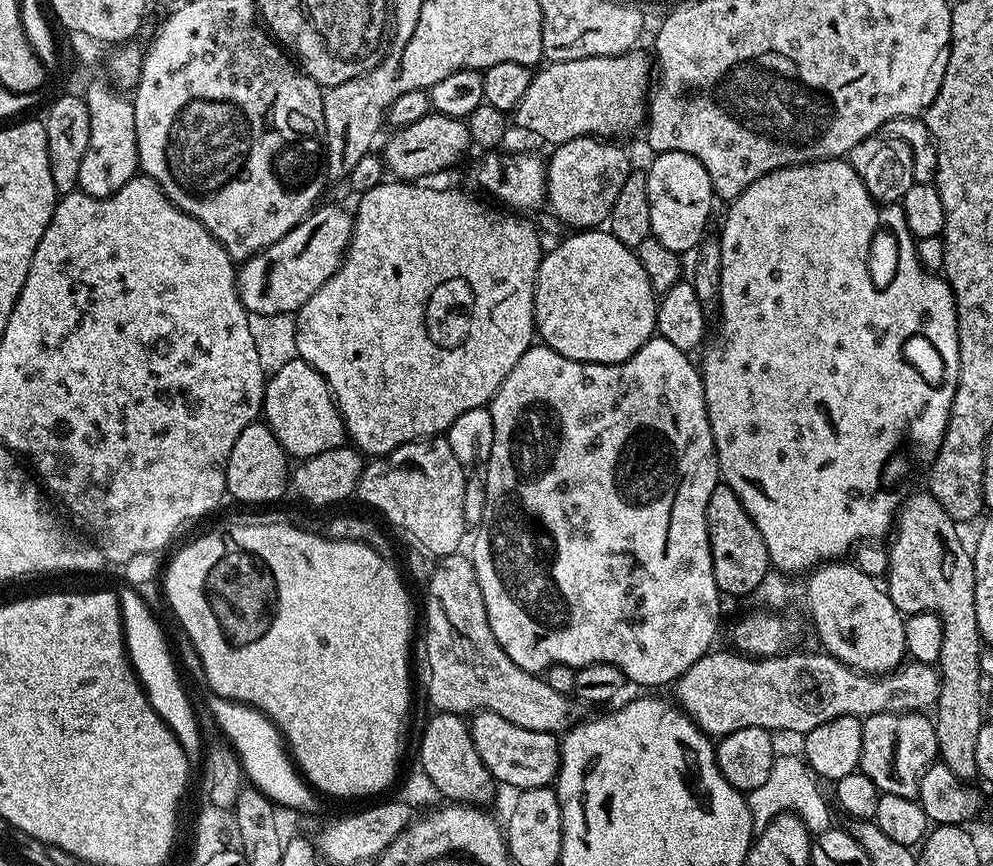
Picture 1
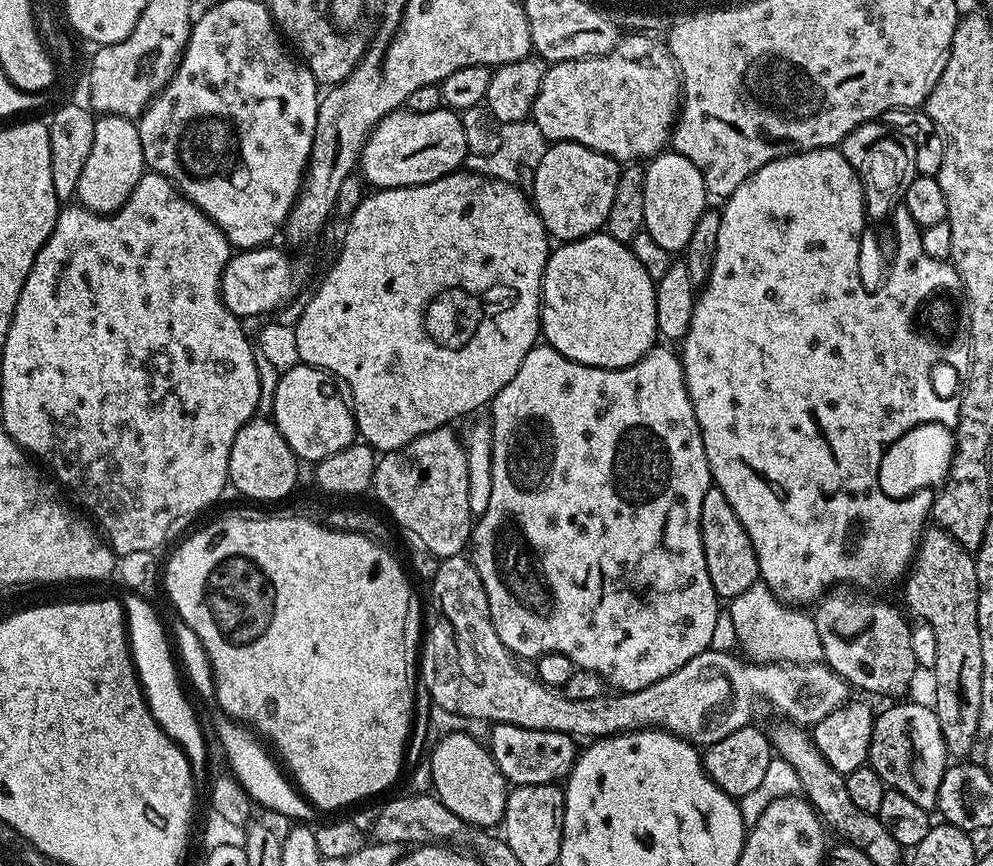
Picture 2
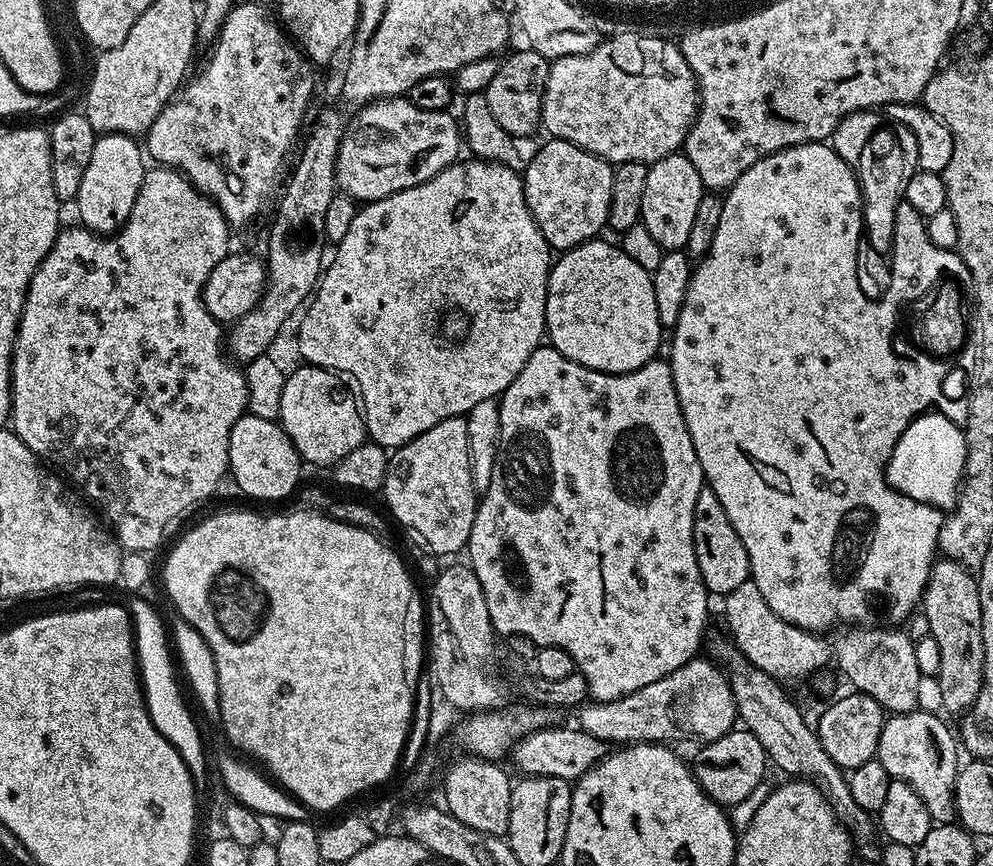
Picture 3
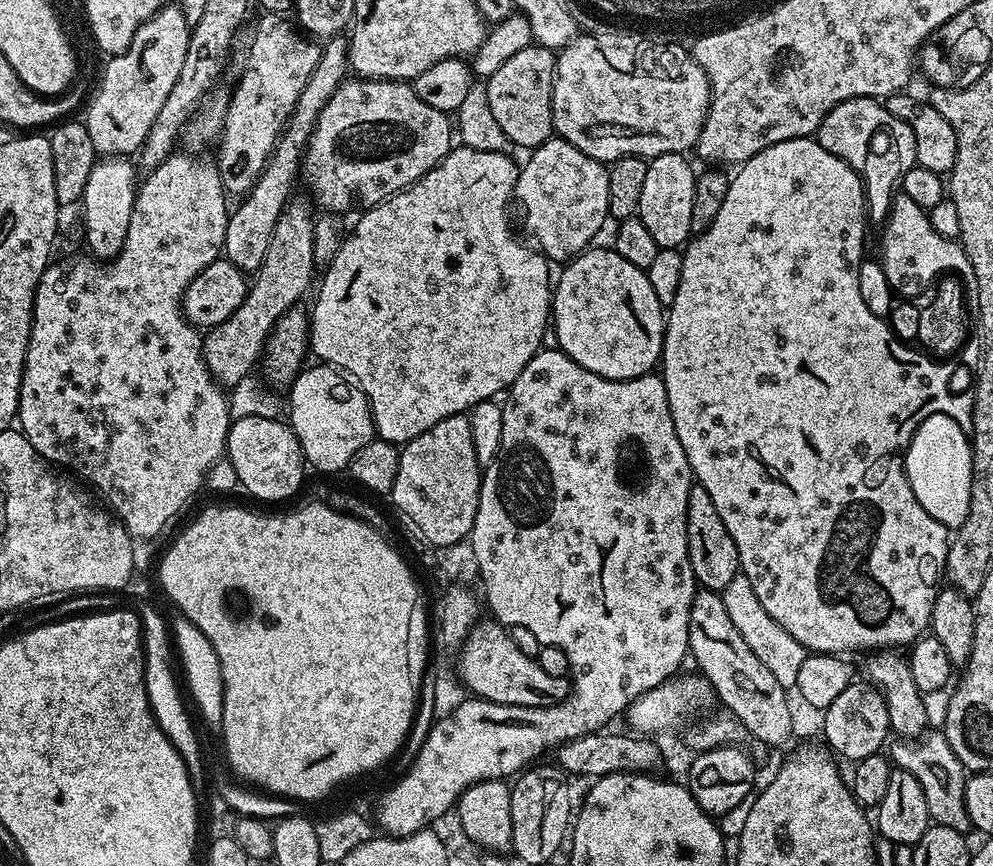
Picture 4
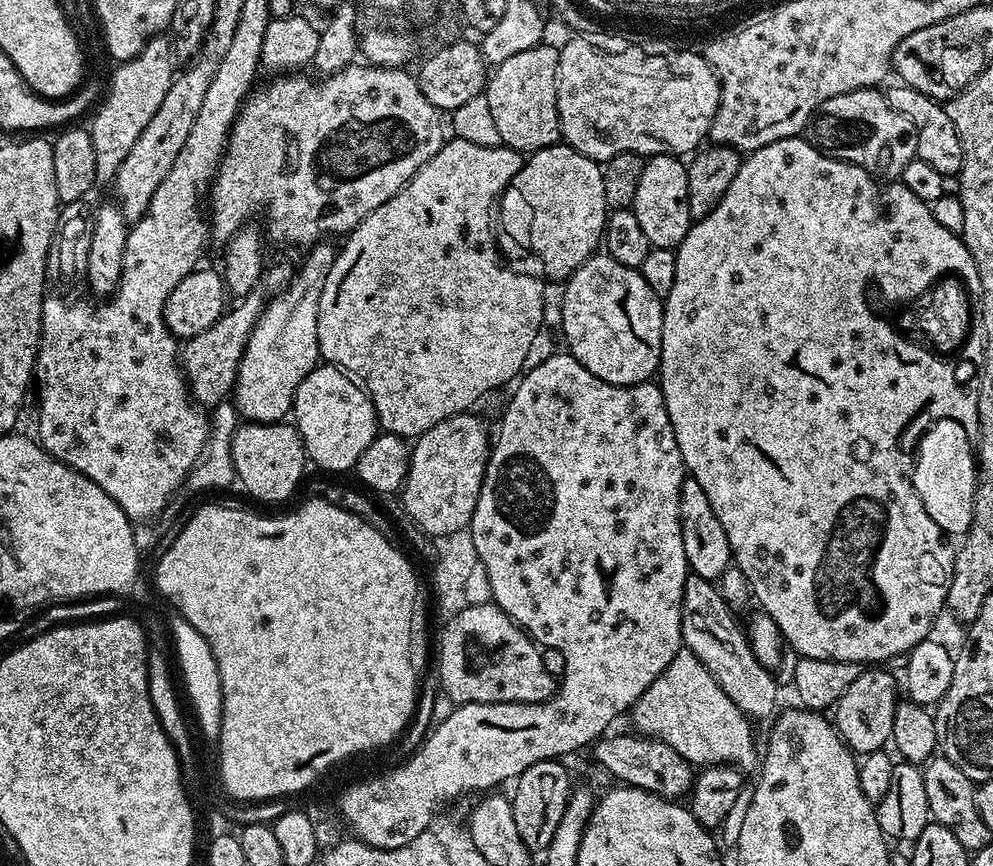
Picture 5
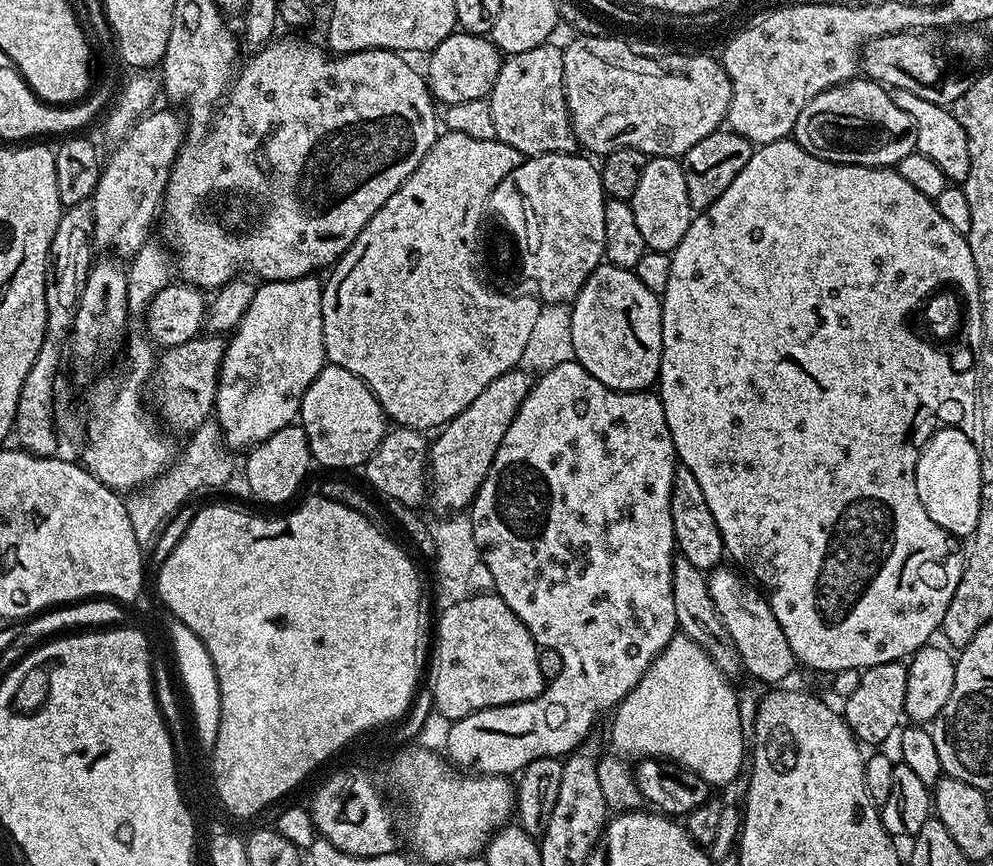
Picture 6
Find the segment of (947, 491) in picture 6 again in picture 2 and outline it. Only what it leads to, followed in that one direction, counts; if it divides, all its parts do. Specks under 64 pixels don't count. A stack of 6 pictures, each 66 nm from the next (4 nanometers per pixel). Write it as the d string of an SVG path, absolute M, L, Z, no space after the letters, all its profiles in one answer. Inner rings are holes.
M924 423L906 432L888 447L879 463L879 488L887 497L904 500L928 486L939 487L947 480L955 452L955 433L949 425Z

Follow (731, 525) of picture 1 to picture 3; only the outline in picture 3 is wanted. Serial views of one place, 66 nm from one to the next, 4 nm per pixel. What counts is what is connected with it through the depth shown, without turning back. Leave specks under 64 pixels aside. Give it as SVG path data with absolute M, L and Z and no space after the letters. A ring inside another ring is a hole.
M707 486L698 494L698 502L694 502L694 554L698 558L702 582L713 597L728 596L732 590L751 577L750 558L746 554L746 546L742 546L742 538L738 538L734 526L730 526L730 518L726 518L726 510L722 510L722 502L718 502L718 494L714 494L714 490Z

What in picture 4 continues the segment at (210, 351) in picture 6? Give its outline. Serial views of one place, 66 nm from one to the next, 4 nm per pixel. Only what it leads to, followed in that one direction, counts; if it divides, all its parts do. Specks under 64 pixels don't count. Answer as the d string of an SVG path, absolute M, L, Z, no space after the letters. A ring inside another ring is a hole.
M297 195L290 199L281 211L277 225L274 226L273 237L270 238L270 246L266 249L265 261L251 277L242 306L238 306L238 310L234 310L226 322L207 329L203 337L206 366L212 379L225 389L231 390L253 371L255 364L257 367L276 323L291 308L301 303L299 300L308 287L309 290L313 287L312 275L318 271L314 258L314 226L317 217L312 216L313 201L307 195L304 196Z

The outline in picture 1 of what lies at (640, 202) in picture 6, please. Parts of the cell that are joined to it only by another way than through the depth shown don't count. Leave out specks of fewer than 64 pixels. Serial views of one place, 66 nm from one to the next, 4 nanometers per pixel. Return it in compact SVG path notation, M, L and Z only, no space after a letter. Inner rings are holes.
M661 152L655 159L646 168L652 235L670 250L681 254L691 253L699 248L700 241L709 231L708 219L712 216L714 201L710 174L706 174L706 166L702 166L702 162L690 154Z

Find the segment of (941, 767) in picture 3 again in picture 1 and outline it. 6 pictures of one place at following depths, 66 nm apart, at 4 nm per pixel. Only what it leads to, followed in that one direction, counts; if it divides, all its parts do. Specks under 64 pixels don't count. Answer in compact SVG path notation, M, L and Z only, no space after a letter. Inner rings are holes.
M883 712L862 720L862 754L859 771L874 782L885 796L898 794L902 798L917 799L920 776L937 759L936 725L919 712Z

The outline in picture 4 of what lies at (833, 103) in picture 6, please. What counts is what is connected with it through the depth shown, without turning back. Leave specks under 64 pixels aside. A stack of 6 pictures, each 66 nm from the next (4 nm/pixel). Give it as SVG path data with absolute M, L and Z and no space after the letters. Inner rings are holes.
M870 96L850 98L838 106L834 106L834 110L830 110L830 114L826 114L826 118L822 118L814 139L820 143L822 150L842 158L842 162L846 162L858 173L864 186L867 219L871 223L873 220L877 226L883 225L887 221L888 210L892 206L892 197L900 188L900 179L906 174L906 170L917 167L914 134L910 130L910 126L906 122L894 118L894 114L890 114L890 110L886 110L879 99Z

